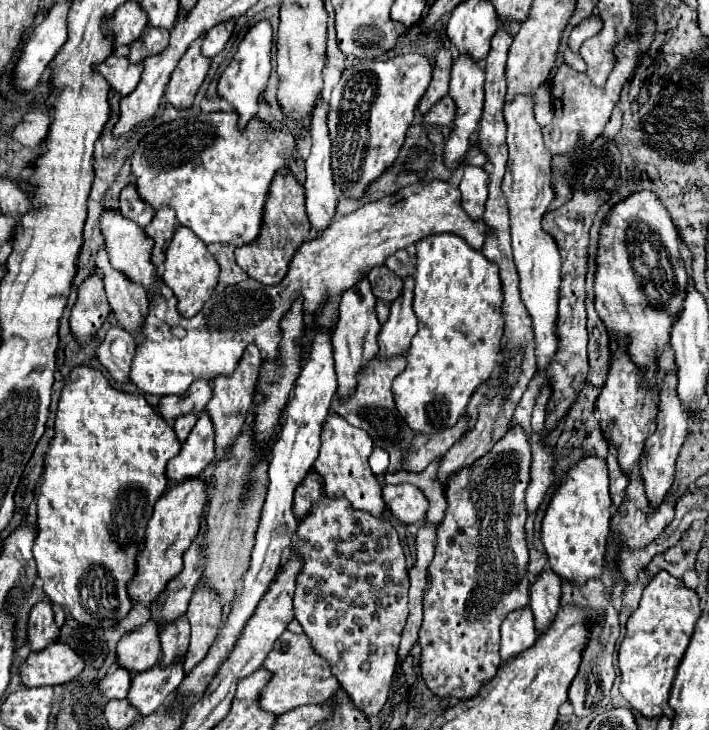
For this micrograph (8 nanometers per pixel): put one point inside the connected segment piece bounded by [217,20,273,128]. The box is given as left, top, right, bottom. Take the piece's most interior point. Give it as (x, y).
(242, 83)

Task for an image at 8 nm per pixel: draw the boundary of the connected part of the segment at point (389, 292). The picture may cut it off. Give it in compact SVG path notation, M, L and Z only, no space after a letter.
M387 266L377 268L377 272L369 276L369 282L371 282L373 294L379 300L385 300L385 302L397 300L401 296L401 292L403 292L403 280L397 274L393 274Z

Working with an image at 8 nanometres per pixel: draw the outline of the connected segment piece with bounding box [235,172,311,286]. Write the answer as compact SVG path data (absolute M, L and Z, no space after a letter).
M279 172L279 176L275 176L275 184L271 184L271 200L267 200L267 224L263 224L263 232L259 234L259 240L251 244L251 248L235 250L235 260L249 278L267 286L275 286L287 276L289 264L295 252L305 242L305 234L309 234L309 230L311 224L305 212L303 186L295 180L291 172Z

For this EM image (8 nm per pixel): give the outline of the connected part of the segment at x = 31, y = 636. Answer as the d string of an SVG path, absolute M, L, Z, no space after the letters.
M45 598L37 602L29 614L27 624L27 646L31 652L41 652L43 648L51 646L59 636L59 628L53 622L51 602Z

